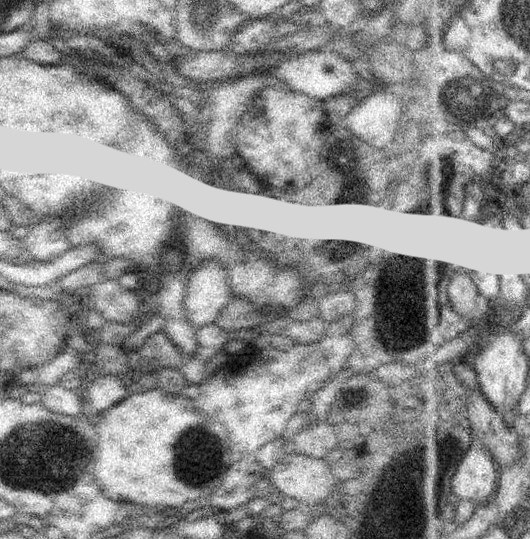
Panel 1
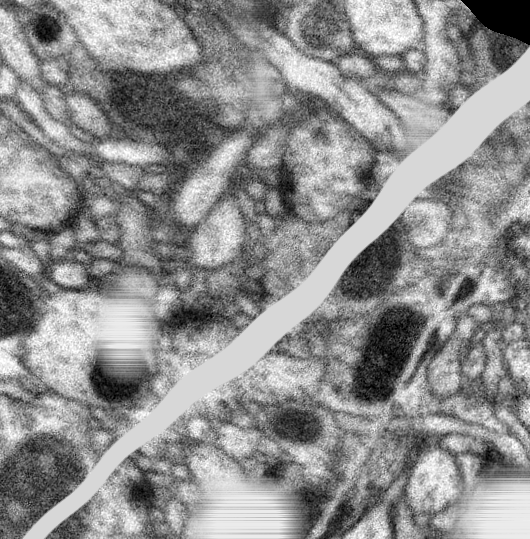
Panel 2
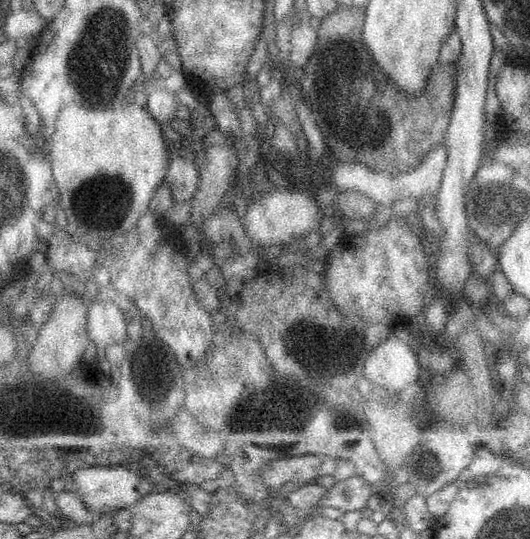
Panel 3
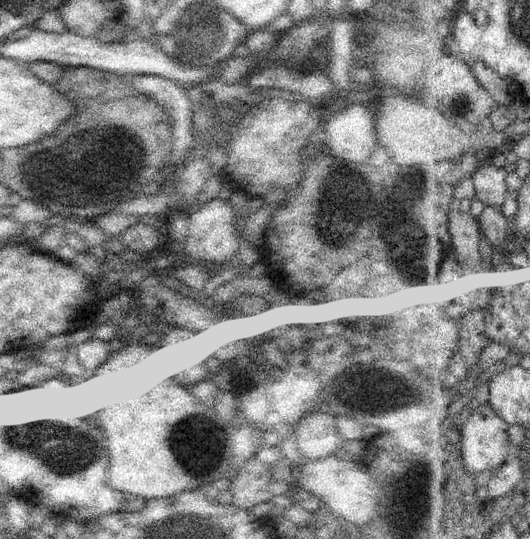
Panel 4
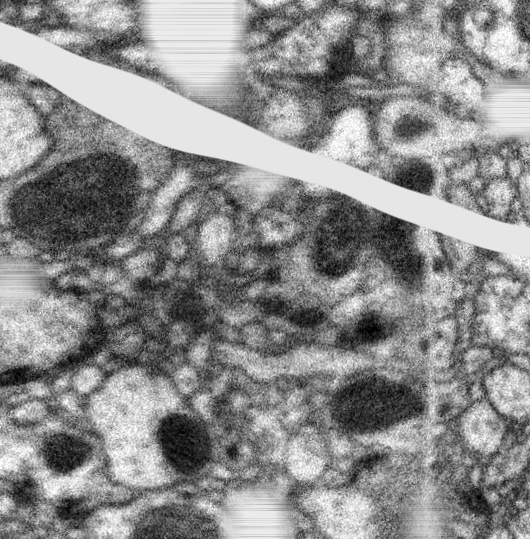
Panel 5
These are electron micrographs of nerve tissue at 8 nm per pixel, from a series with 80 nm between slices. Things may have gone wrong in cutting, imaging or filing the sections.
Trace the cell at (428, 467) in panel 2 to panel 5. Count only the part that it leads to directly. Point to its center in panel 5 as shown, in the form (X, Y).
(517, 394)

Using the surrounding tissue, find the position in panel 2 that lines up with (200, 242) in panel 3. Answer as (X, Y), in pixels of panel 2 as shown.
(201, 304)

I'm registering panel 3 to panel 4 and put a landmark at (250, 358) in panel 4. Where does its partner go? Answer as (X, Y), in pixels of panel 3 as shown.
(185, 254)

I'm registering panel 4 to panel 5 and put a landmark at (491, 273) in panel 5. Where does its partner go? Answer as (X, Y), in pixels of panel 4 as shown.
(494, 258)

